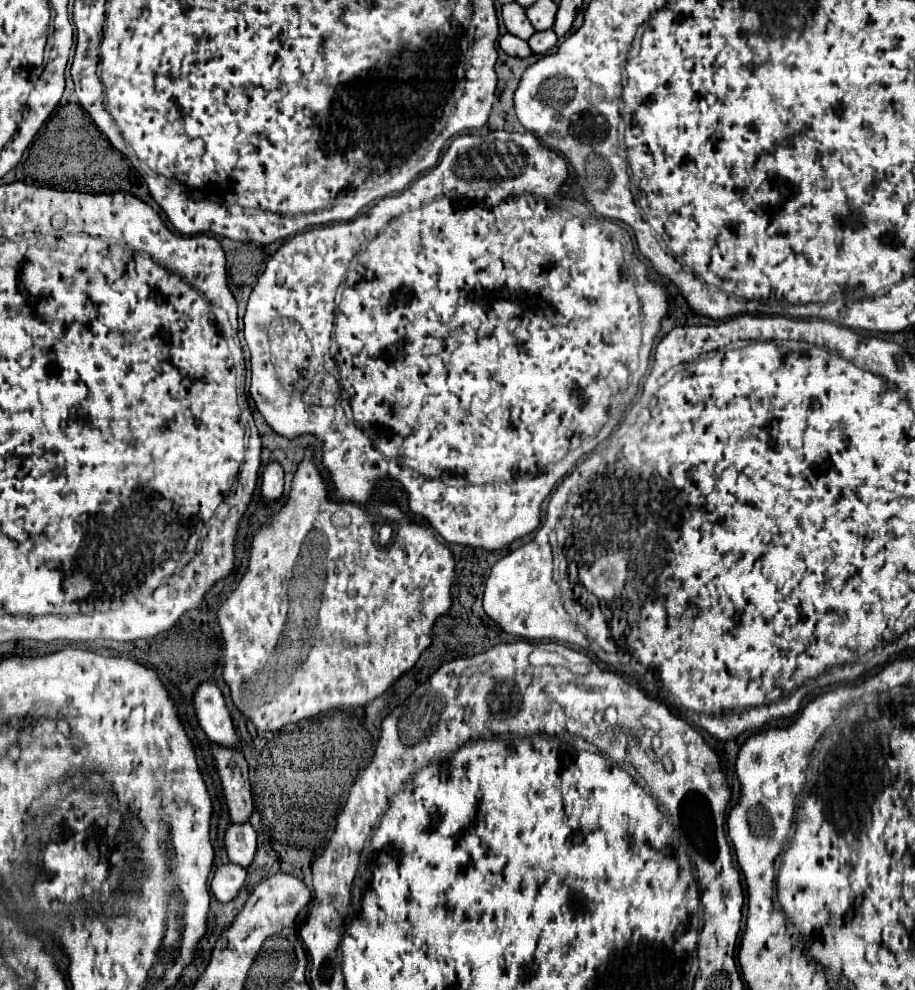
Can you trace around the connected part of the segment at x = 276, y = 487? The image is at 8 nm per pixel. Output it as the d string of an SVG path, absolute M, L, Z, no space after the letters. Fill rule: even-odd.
M269 463L263 471L263 485L261 485L261 495L267 505L279 503L283 499L283 469L279 463Z

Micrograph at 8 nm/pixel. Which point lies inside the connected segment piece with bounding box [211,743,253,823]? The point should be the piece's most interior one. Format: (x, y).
(231, 765)

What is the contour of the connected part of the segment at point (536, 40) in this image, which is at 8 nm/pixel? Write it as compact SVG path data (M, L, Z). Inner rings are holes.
M551 29L549 31L537 31L527 43L529 43L529 47L531 47L533 53L543 55L543 53L551 51L557 45L557 35Z

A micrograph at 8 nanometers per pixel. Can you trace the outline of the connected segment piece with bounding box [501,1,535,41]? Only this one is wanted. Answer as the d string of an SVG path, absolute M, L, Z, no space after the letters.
M513 1L513 3L503 5L501 15L503 15L505 27L507 27L507 31L509 31L511 35L517 35L517 37L521 37L521 39L525 39L525 41L527 41L527 39L535 33L533 25L527 21L525 9L523 9L519 3L515 3L515 1Z

